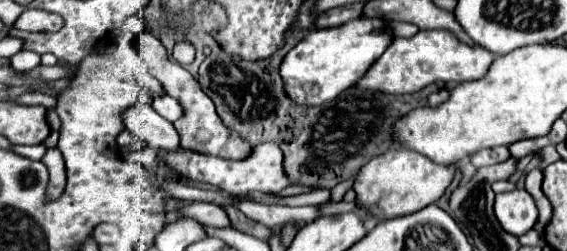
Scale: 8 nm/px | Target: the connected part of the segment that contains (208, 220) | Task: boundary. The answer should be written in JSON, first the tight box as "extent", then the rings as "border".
{"extent":[166,203,231,228],"border":[[[193,203],[180,211],[168,212],[166,223],[173,222],[182,216],[194,218],[200,223],[216,228],[226,228],[231,223],[224,210],[208,203]]]}

